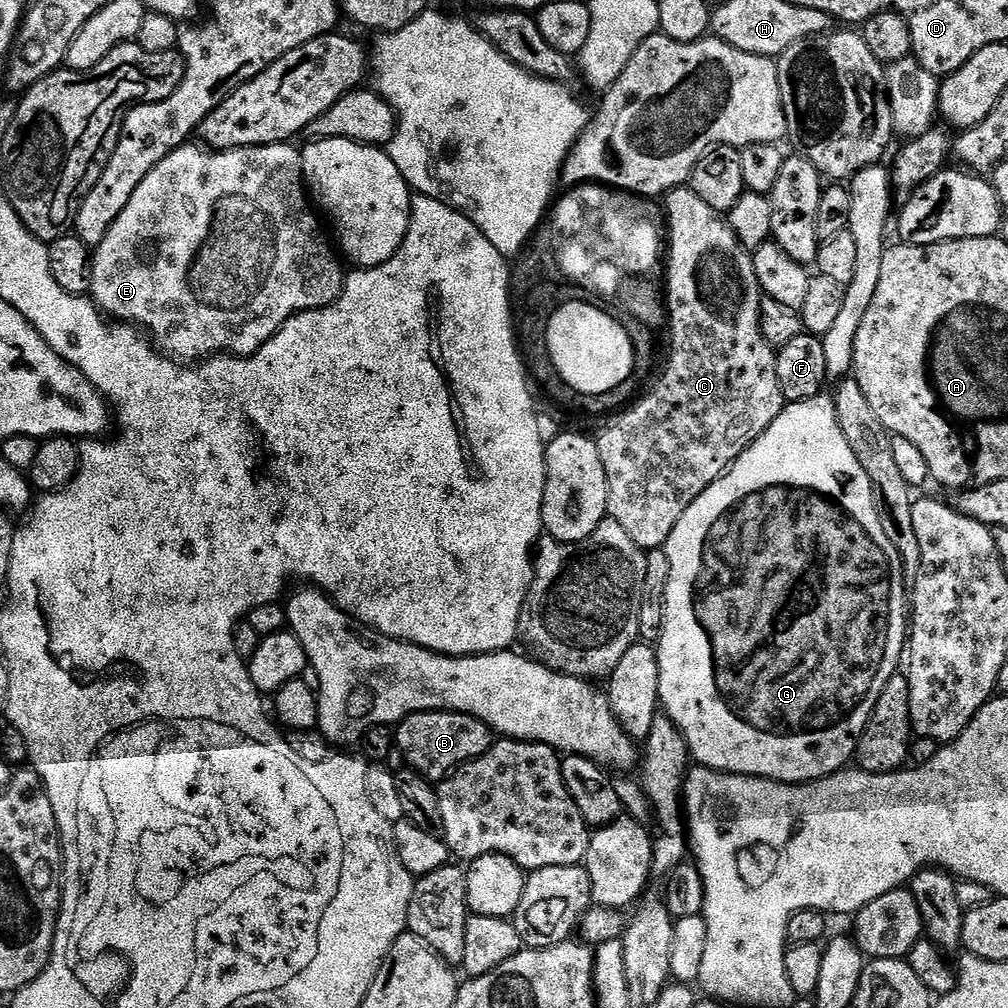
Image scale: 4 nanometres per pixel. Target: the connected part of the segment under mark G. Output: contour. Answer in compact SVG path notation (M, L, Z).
M821 394L809 400L793 400L785 403L782 414L774 418L774 422L743 452L732 464L731 468L719 476L697 500L689 506L686 514L678 518L678 526L674 526L674 534L670 534L666 545L670 558L670 582L664 595L664 625L658 641L660 654L660 707L673 722L682 730L688 743L691 759L697 765L714 768L717 772L737 772L740 776L764 776L767 780L780 780L783 784L802 784L809 780L821 780L823 776L831 776L845 767L847 760L856 755L856 743L866 730L870 714L892 676L897 675L902 657L906 652L906 641L910 631L910 608L906 603L906 581L904 567L900 565L898 550L894 550L894 542L886 538L886 530L882 530L882 518L878 518L878 510L874 502L874 490L870 486L870 478L866 478L866 470L862 470L862 462L854 458L854 450L850 450L850 442L846 442L846 434L842 434L842 426L836 417L836 402L831 395Z

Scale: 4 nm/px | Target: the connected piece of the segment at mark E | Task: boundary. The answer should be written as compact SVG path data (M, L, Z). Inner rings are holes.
M189 142L169 152L166 158L162 158L162 162L158 162L158 166L154 166L154 170L150 170L150 174L146 174L146 178L142 178L138 190L130 194L126 210L118 214L114 226L110 226L110 234L106 234L106 238L102 238L100 245L93 251L90 298L96 307L113 321L139 326L151 337L159 351L177 361L200 362L217 354L252 356L292 316L315 308L325 308L328 304L334 303L344 288L346 268L337 249L333 245L333 249L328 245L328 240L320 229L321 217L314 211L309 193L306 191L299 147L292 148L296 146L285 142L263 144L253 148L209 150L204 146L195 148L194 144Z

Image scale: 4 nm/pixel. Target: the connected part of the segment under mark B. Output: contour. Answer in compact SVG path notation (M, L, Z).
M415 712L395 725L394 731L396 748L404 755L407 767L433 782L448 779L463 764L486 754L494 743L494 733L488 725L461 712Z

